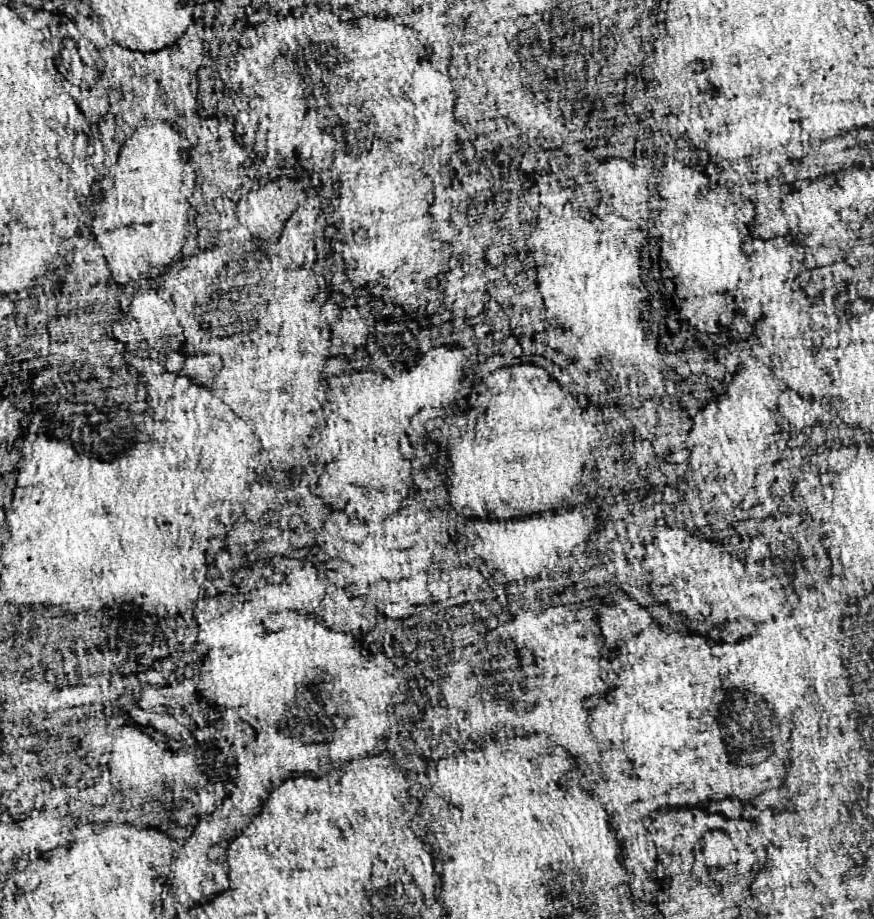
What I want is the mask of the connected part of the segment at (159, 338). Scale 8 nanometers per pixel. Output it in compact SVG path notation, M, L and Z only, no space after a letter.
M145 292L129 304L129 314L137 322L143 340L153 350L163 350L167 372L177 372L183 362L183 330L173 314L173 306L157 292Z

